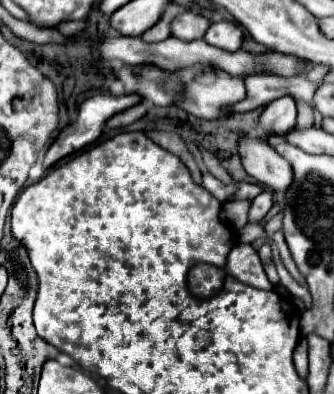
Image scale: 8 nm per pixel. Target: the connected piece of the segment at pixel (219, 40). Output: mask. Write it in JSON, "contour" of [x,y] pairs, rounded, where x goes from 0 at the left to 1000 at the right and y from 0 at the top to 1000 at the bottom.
{"contour":[[[656,51],[656,56],[638,56],[626,66],[626,76],[614,81],[608,96],[638,117],[656,117],[680,132],[704,132],[704,127],[722,122],[728,76],[686,51]]]}

